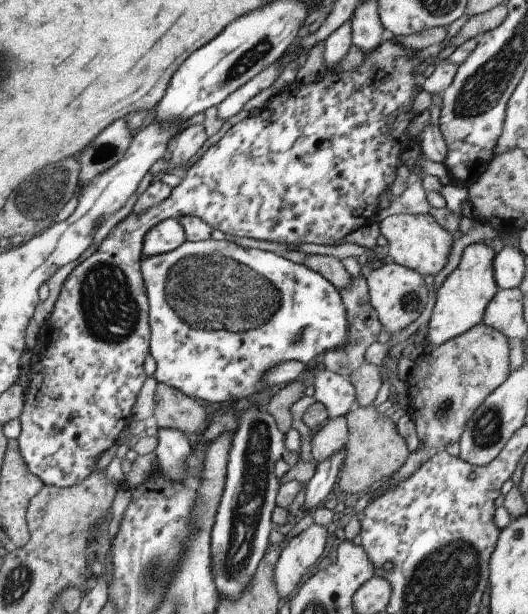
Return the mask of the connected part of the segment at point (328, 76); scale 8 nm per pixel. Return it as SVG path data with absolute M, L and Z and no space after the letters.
M391 38L381 39L379 45L373 48L373 51L367 52L363 56L363 61L359 63L357 71L343 72L341 69L323 71L321 77L315 81L302 83L293 81L291 84L283 87L276 93L272 101L268 101L261 109L258 115L250 118L244 118L231 126L215 144L211 145L203 156L193 166L187 169L182 181L174 187L169 195L150 208L141 210L139 213L130 212L126 217L121 219L113 226L108 234L102 239L99 246L89 257L69 273L63 281L57 299L53 304L43 327L36 335L30 357L30 371L27 373L28 384L24 387L24 406L20 421L20 432L16 437L19 453L27 466L27 469L36 475L43 486L55 486L64 488L74 486L83 481L93 470L95 463L101 455L105 453L114 444L118 433L127 427L127 423L132 420L132 407L136 400L137 394L141 389L142 383L146 378L143 371L143 362L148 354L149 328L148 328L148 303L144 292L142 275L140 274L140 261L143 259L141 248L143 236L151 229L153 225L163 221L165 218L178 219L179 216L195 216L204 221L211 229L219 229L221 233L227 236L251 237L259 241L271 241L271 243L285 243L285 245L301 245L301 243L316 243L319 245L338 245L341 239L353 233L356 229L366 226L370 223L378 223L377 215L379 208L379 195L389 191L389 185L395 179L395 168L401 163L401 153L409 147L411 143L417 143L417 140L410 141L407 136L407 127L409 121L417 113L411 111L414 97L419 92L414 92L413 87L420 85L425 79L428 71L423 71L420 75L415 75L413 69L423 60L416 60L410 56L415 50L403 49L401 45L395 45L396 41Z

